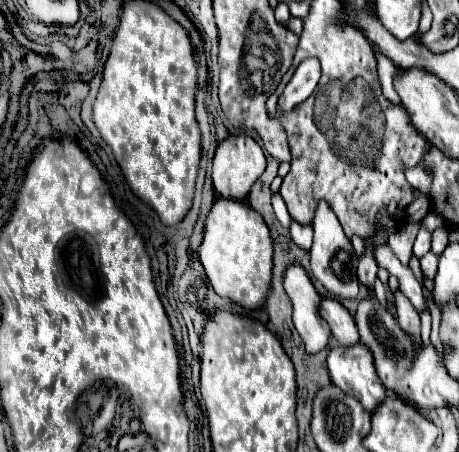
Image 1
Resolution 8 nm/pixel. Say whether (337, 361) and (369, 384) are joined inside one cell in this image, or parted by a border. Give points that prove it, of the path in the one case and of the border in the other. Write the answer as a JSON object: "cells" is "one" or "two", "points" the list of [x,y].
{"cells":"one","points":[[350,375]]}

